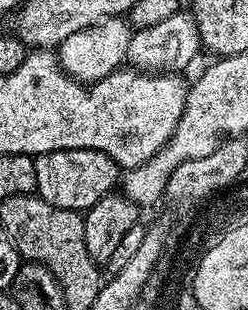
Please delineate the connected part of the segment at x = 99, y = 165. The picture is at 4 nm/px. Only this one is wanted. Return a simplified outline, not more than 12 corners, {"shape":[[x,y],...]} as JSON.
{"shape":[[104,151],[34,157],[36,193],[85,211],[120,181]]}

